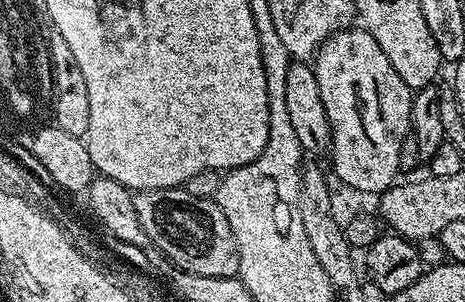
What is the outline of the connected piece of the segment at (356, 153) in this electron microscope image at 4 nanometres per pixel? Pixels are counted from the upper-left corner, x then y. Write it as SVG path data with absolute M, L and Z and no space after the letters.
M343 27L333 33L318 48L313 58L316 83L320 83L320 99L324 99L324 111L328 115L328 123L332 127L332 143L328 154L334 160L334 173L350 189L358 193L375 193L381 195L395 184L400 170L400 147L404 139L411 136L410 103L412 90L406 86L404 79L396 75L392 63L388 63L388 55L380 51L380 43L372 39L366 28Z

